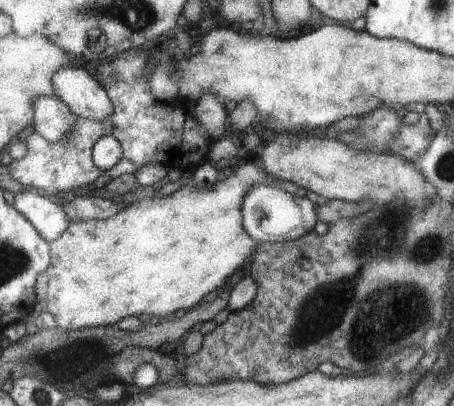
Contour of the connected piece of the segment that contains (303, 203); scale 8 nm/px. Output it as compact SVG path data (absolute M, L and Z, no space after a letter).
M258 185L244 199L243 225L258 244L294 241L314 230L314 225L319 221L317 208L320 205L321 201L314 196L296 197L274 186Z

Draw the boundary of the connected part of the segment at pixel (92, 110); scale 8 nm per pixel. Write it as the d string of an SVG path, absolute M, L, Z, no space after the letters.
M82 63L59 70L55 76L55 92L78 117L102 120L115 112L108 92Z

